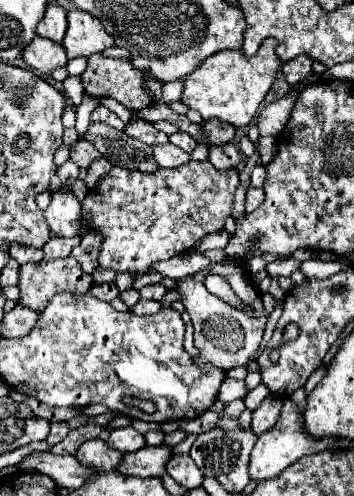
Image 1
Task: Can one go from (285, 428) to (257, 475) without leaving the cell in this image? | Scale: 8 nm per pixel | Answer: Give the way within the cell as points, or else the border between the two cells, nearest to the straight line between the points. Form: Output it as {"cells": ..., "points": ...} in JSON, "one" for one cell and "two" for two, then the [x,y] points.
{"cells":"one","points":[[258,476]]}

